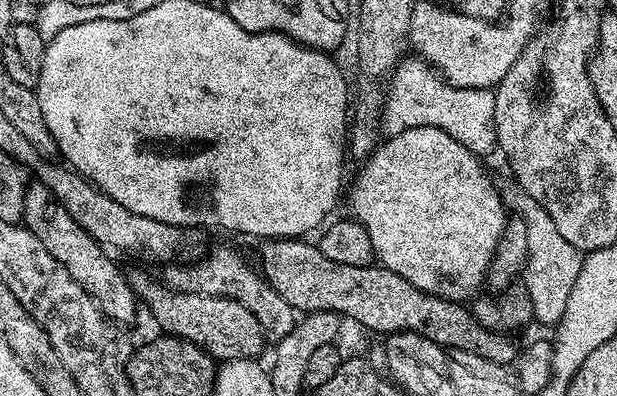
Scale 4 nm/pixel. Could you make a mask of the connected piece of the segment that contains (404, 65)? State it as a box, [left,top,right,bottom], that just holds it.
[381,58,497,158]

